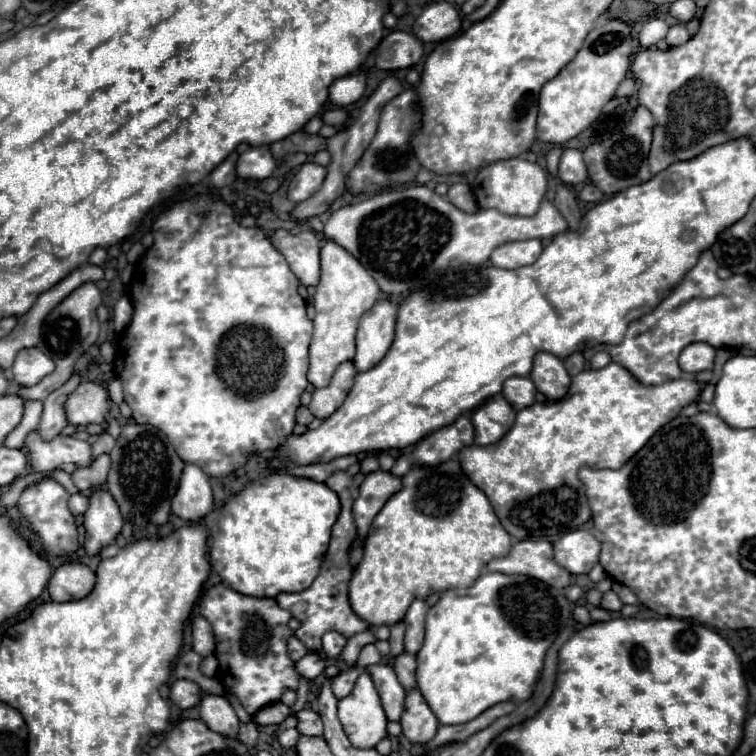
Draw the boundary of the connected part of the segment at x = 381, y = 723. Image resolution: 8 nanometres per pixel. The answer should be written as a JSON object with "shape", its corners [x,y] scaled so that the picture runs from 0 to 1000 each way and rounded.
{"shape":[[[480,889],[464,918],[448,926],[446,942],[459,976],[472,989],[496,989],[512,974],[512,947],[488,889]]]}

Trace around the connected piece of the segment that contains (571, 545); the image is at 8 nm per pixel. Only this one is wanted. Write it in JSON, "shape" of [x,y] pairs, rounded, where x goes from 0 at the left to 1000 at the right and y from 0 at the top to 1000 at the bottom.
{"shape":[[[755,701],[731,717],[734,743],[755,759],[776,759],[792,741],[795,720],[776,701]]]}

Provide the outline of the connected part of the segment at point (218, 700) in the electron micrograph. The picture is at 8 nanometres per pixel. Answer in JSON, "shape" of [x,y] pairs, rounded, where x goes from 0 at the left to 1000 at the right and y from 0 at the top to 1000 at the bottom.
{"shape":[[[269,921],[266,955],[271,955],[276,966],[284,966],[287,971],[295,971],[300,976],[311,976],[316,968],[316,950],[298,921]]]}

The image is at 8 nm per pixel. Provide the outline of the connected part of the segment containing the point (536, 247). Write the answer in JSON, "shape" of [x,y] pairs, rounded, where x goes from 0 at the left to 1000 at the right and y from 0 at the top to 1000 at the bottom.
{"shape":[[[694,317],[694,320],[668,320],[657,325],[649,336],[649,349],[665,357],[681,357],[689,352],[700,352],[716,336],[716,317]]]}

